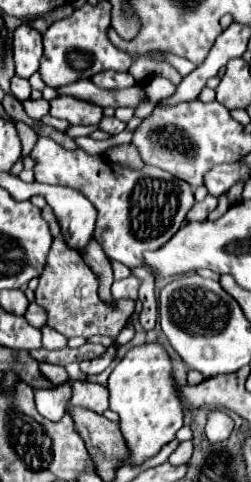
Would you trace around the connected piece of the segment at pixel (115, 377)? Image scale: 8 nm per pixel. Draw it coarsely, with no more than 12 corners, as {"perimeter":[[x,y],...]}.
{"perimeter":[[129,349],[109,375],[131,453],[153,457],[183,427],[171,357]]}

